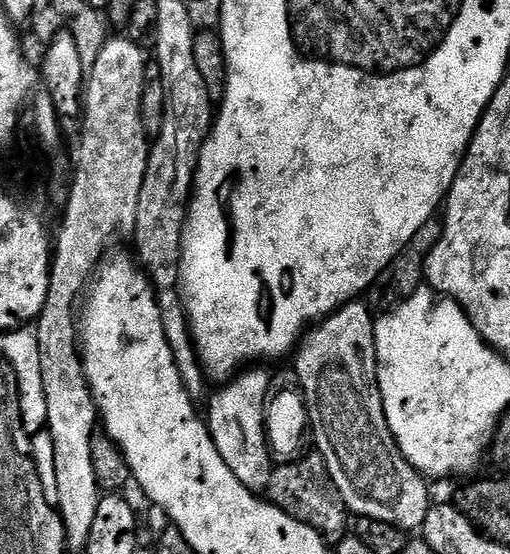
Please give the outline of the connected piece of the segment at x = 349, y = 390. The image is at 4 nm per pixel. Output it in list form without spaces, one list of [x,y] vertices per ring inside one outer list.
[[[357,299],[341,305],[337,313],[309,328],[295,350],[296,377],[300,380],[304,404],[308,406],[310,437],[312,433],[316,440],[315,452],[324,456],[328,474],[338,487],[344,504],[356,517],[378,519],[405,531],[419,530],[430,508],[429,482],[404,458],[386,423],[376,378],[376,321],[364,303]]]

